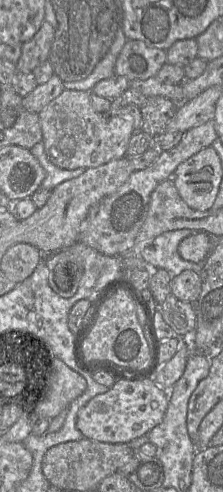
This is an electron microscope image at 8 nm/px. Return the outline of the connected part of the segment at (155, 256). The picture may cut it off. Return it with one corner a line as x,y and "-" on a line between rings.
179,229
164,232
157,236
153,242
142,252
141,258
151,268
165,269
172,277
185,270
192,270
201,275
203,262
194,263
184,260
178,253
178,246
182,239
198,231

